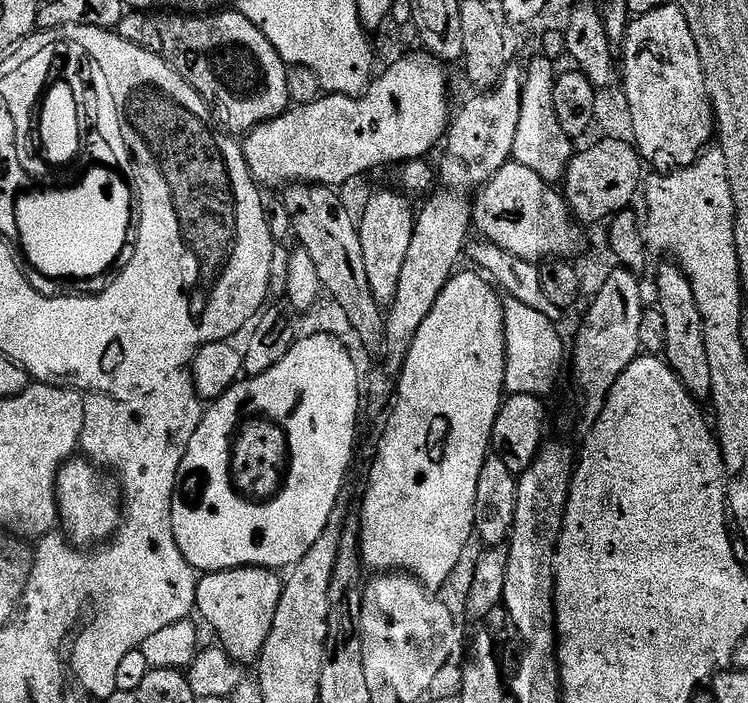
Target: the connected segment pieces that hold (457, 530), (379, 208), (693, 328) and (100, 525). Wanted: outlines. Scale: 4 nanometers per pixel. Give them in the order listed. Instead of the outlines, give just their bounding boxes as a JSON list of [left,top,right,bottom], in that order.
[[360,271,507,590],[358,191,416,306],[656,262,711,402],[56,458,122,546]]

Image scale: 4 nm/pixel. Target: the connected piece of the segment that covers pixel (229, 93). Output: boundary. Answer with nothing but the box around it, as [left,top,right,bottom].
[156,10,290,136]

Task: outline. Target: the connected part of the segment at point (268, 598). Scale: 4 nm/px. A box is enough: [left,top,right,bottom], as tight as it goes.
[195,568,282,662]

